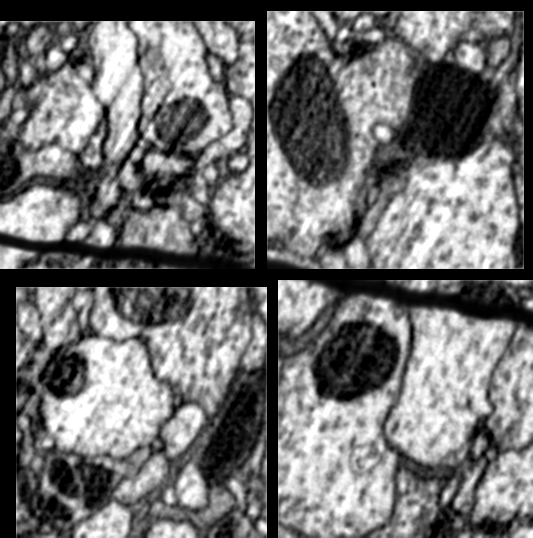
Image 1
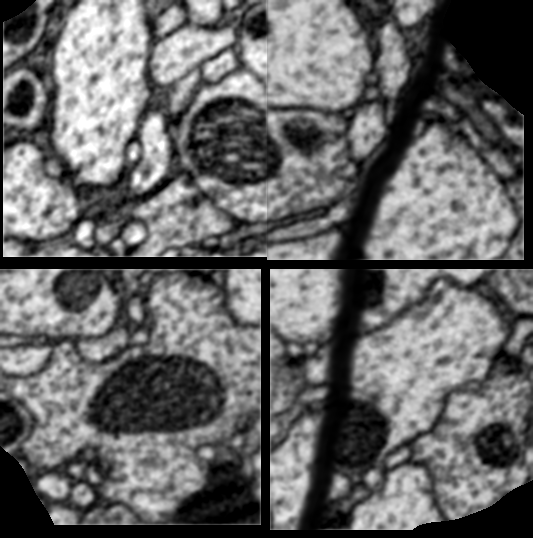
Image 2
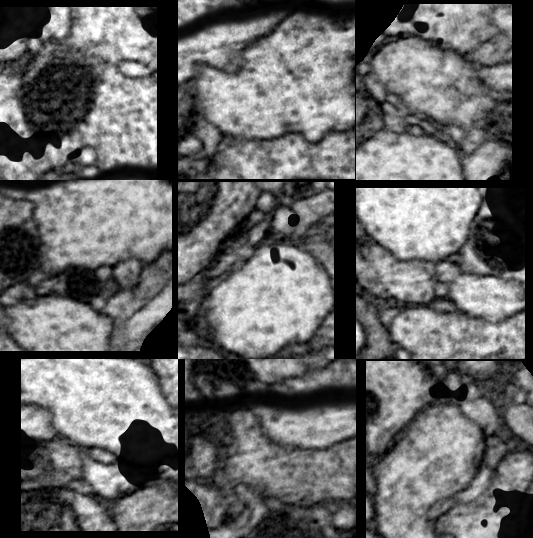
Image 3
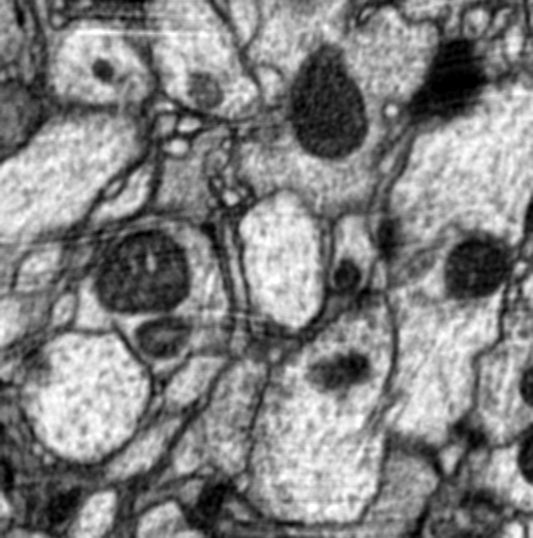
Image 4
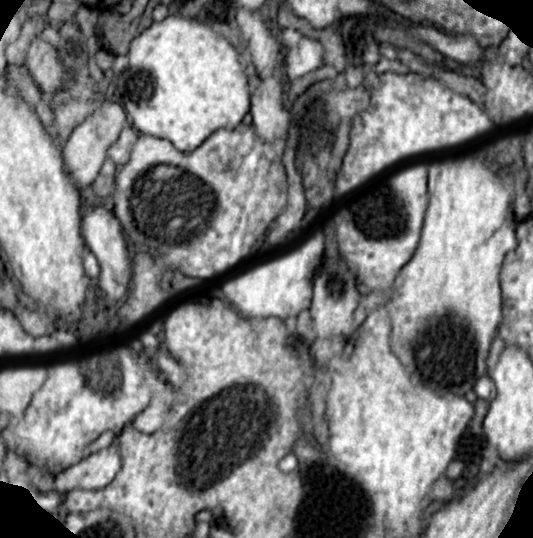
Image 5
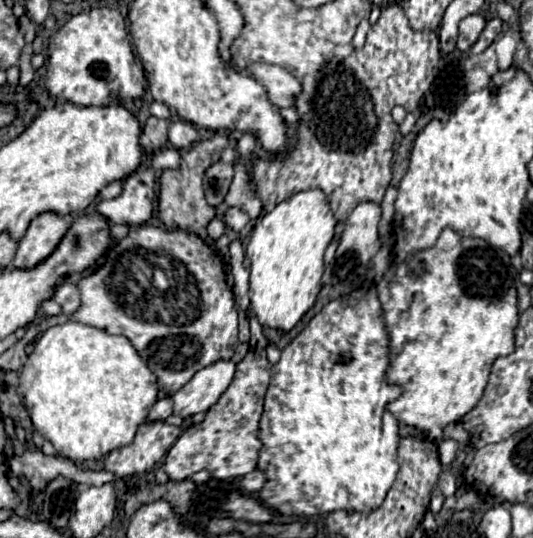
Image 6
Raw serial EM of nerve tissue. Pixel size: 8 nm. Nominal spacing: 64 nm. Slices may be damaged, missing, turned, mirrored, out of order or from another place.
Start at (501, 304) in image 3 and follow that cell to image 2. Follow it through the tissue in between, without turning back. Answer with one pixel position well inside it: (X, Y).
(368, 128)

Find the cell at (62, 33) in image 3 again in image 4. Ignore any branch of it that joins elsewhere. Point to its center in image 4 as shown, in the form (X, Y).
(273, 87)

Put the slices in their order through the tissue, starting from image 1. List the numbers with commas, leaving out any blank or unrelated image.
1, 5, 2, 4, 6, 3

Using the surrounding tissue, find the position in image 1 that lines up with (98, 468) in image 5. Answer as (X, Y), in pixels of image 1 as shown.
(222, 44)

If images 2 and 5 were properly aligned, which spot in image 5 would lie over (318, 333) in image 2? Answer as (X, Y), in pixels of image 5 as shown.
(301, 297)

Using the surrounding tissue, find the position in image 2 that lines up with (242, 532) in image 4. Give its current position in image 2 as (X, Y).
(466, 109)

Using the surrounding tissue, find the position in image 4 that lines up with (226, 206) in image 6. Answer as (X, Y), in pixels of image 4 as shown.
(220, 183)

